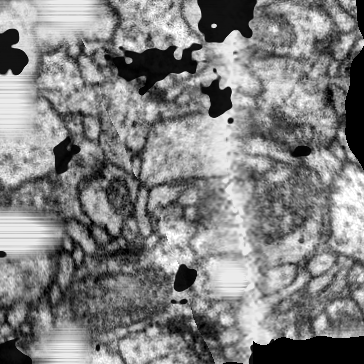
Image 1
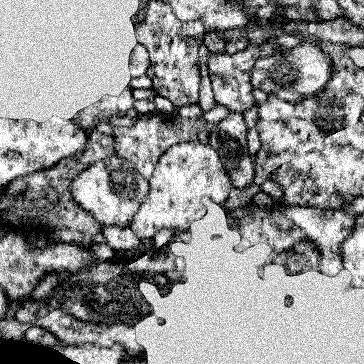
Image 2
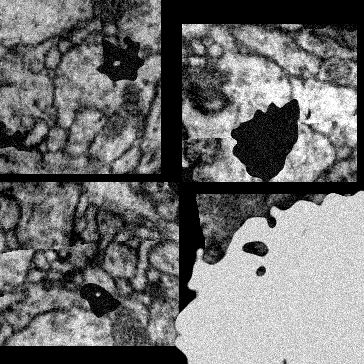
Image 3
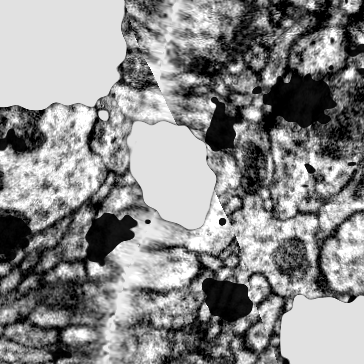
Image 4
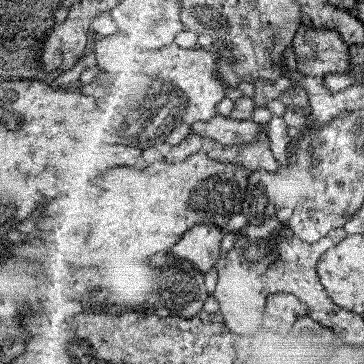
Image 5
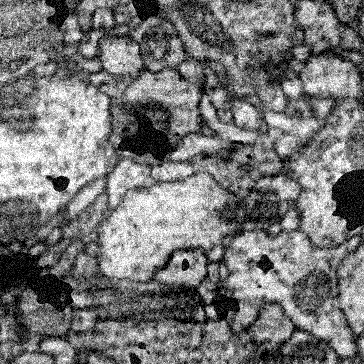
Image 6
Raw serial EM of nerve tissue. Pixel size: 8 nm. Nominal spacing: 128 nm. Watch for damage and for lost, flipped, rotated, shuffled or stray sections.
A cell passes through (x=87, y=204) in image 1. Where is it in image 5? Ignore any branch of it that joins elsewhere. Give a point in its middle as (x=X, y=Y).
(x=115, y=155)

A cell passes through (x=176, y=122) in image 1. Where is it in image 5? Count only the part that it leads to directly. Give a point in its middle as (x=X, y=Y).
(x=137, y=209)

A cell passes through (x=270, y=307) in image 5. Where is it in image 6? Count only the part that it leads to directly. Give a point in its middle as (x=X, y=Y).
(x=273, y=327)

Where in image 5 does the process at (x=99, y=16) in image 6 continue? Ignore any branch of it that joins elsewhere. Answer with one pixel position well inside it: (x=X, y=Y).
(x=102, y=23)

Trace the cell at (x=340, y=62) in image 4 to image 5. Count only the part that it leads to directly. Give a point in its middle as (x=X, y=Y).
(x=318, y=52)

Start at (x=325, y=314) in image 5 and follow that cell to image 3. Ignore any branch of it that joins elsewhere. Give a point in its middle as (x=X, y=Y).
(x=93, y=78)

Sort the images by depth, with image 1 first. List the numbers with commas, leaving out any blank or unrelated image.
1, 2, 3, 4, 6, 5

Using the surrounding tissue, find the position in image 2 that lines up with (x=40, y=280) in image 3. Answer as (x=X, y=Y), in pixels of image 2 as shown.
(x=154, y=114)

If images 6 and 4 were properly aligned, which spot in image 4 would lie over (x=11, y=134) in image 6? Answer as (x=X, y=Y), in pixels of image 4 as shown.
(x=24, y=162)

